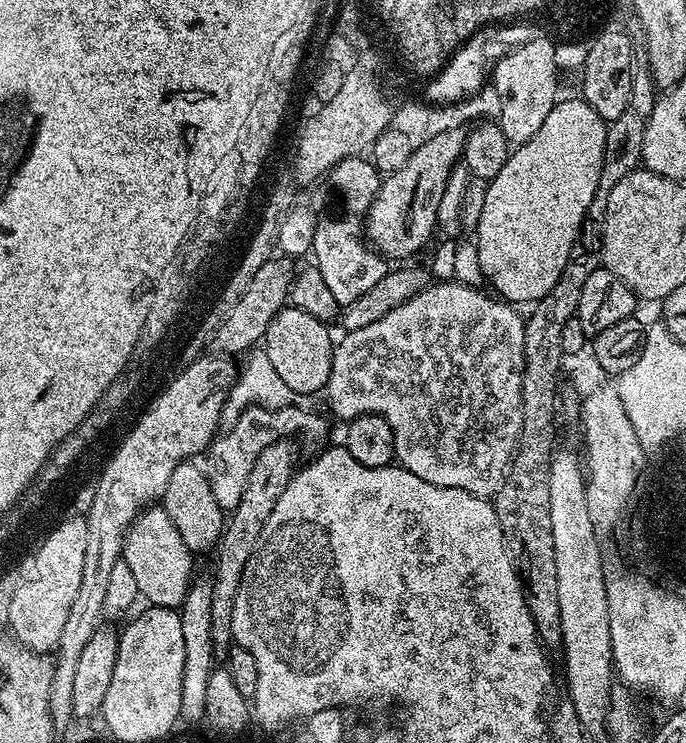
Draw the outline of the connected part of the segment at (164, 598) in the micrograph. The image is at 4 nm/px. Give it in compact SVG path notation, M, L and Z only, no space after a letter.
M149 506L137 516L124 535L122 558L137 582L139 595L154 607L179 609L184 603L188 587L192 585L192 560L194 554L182 542L178 530L174 530L174 522L166 514L162 506Z

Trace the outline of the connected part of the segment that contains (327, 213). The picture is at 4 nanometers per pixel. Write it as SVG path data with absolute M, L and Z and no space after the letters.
M363 155L347 156L320 177L311 193L310 207L316 218L311 259L326 281L330 294L341 306L354 302L390 271L385 257L366 243L364 218L380 189L381 173Z

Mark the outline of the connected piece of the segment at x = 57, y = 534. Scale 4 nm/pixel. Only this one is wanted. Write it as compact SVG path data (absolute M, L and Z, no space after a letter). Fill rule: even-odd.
M64 518L47 535L32 556L29 580L14 587L8 619L11 635L19 644L45 654L58 646L58 638L62 638L66 618L70 615L70 605L78 598L78 586L86 566L86 519Z

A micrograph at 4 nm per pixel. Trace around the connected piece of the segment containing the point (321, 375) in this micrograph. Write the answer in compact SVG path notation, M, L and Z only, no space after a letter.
M286 306L270 322L262 341L262 350L290 390L311 397L312 392L323 393L327 389L334 347L334 336L332 340L328 328L329 325L314 318L314 314L306 314L306 310L291 306Z

